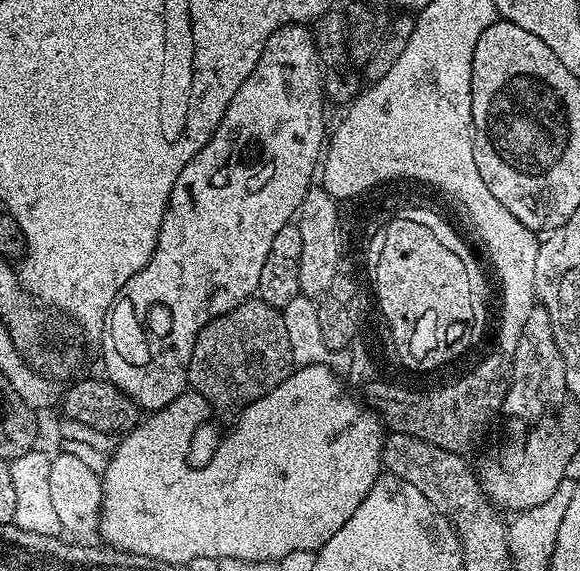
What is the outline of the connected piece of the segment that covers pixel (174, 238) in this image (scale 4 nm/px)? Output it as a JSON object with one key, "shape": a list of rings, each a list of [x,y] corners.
{"shape":[[[285,23],[283,27],[276,29],[276,33],[272,33],[272,37],[268,37],[268,41],[260,53],[260,61],[256,61],[256,69],[252,69],[252,73],[240,85],[240,89],[236,89],[236,97],[232,97],[216,133],[208,141],[208,145],[204,145],[204,149],[200,149],[200,153],[196,153],[196,157],[192,157],[192,161],[188,161],[188,165],[184,165],[184,169],[180,169],[180,177],[176,177],[176,185],[172,185],[170,206],[166,208],[158,230],[156,249],[152,253],[148,265],[144,265],[144,269],[140,269],[140,273],[133,275],[126,282],[120,294],[114,298],[114,304],[110,306],[108,326],[101,336],[101,339],[103,338],[102,367],[106,370],[103,371],[105,378],[109,379],[112,385],[119,387],[143,412],[149,413],[164,409],[164,405],[176,401],[176,397],[180,397],[183,391],[187,390],[186,378],[188,377],[188,365],[192,361],[192,349],[196,345],[196,337],[202,332],[204,325],[208,325],[216,317],[228,313],[233,307],[240,305],[257,292],[260,285],[260,268],[264,266],[264,257],[268,257],[268,249],[272,246],[272,240],[276,238],[276,233],[280,233],[280,229],[284,229],[284,225],[291,223],[297,216],[298,206],[304,201],[304,197],[310,192],[310,188],[315,182],[316,168],[319,166],[324,144],[328,139],[328,127],[326,131],[326,115],[322,112],[322,103],[324,104],[322,69],[318,66],[314,32],[309,26],[301,23]]]}

